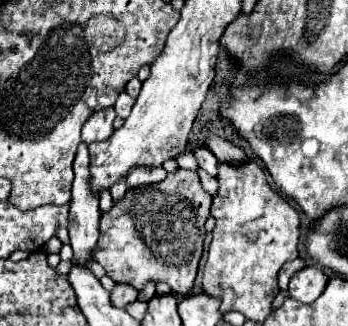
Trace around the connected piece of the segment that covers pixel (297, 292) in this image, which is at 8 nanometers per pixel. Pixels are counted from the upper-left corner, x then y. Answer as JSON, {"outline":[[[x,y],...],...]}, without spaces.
{"outline":[[[305,266],[301,272],[295,272],[291,276],[289,282],[289,294],[291,298],[311,304],[313,300],[317,300],[321,296],[321,292],[327,286],[329,276],[321,270],[321,268],[313,268],[313,266]]]}

